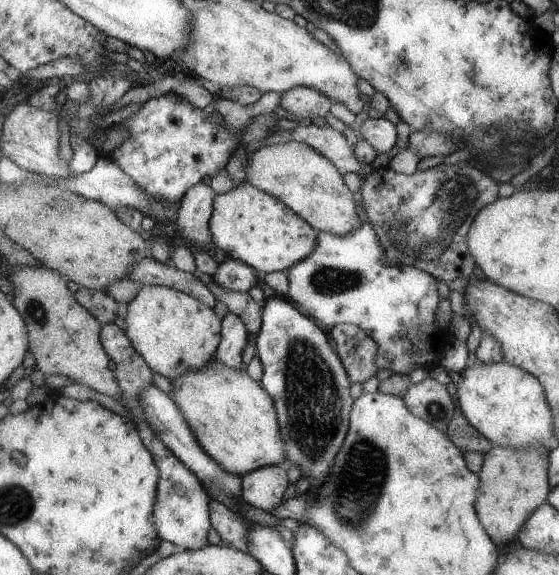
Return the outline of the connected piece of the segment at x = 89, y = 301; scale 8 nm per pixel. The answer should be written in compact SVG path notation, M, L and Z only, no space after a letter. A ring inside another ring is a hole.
M80 287L75 298L81 306L91 311L101 324L114 324L119 316L119 302L101 290Z

